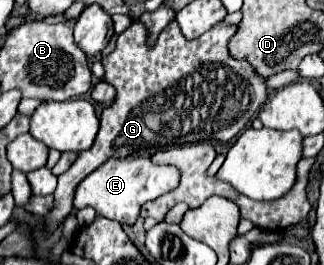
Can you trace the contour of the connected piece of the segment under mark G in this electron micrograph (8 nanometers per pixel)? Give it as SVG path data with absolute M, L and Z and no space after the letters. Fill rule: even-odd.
M173 18L159 34L153 48L145 44L145 26L133 22L119 34L117 46L111 54L103 56L105 82L113 84L117 94L111 106L101 112L101 128L93 146L79 152L77 160L67 172L63 172L55 190L55 208L45 216L49 230L63 222L73 210L73 192L77 184L109 158L137 156L139 150L191 144L211 140L211 134L219 142L229 142L249 126L263 102L267 100L265 78L257 76L255 68L237 60L227 52L227 40L235 26L219 22L203 36L185 40ZM221 110L221 118L219 118Z

